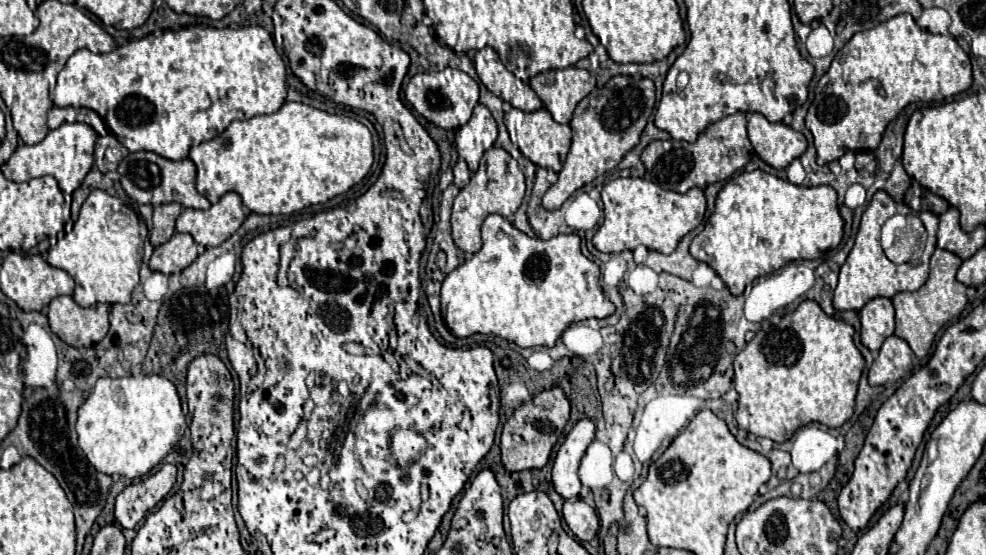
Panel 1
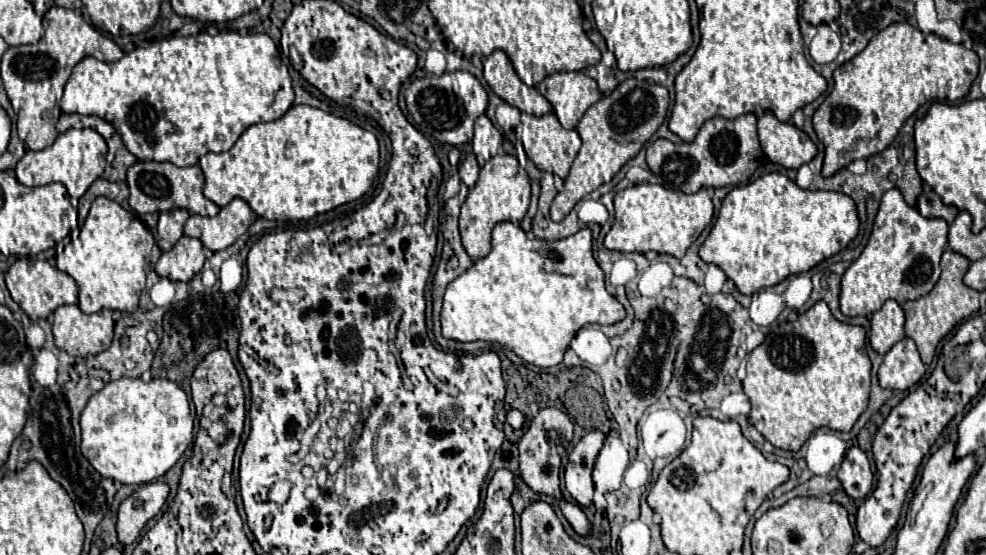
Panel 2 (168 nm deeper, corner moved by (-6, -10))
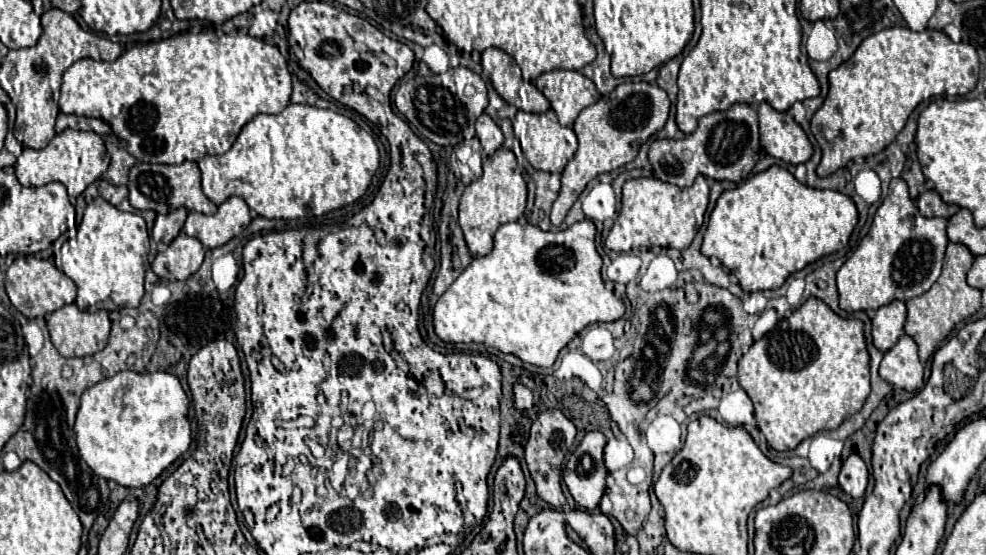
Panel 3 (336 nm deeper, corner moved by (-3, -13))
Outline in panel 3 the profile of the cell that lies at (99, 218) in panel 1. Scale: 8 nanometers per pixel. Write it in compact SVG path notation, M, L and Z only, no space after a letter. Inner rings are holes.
M93 199L77 227L75 238L61 248L61 270L77 285L77 307L81 311L121 311L141 303L144 296L145 263L150 235L139 213L125 213L105 199Z

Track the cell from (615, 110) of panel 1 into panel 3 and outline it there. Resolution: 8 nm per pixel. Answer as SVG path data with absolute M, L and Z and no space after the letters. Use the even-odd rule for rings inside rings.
M621 83L609 95L601 97L597 103L585 107L573 123L573 131L579 139L579 147L573 159L565 165L561 173L561 191L551 209L551 223L559 225L577 197L583 193L587 183L599 175L613 171L629 161L633 161L639 153L639 147L657 131L665 127L665 121L671 111L671 101L667 93L653 83Z

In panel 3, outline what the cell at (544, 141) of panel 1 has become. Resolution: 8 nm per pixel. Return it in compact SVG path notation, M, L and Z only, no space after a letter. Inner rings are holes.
M549 109L545 113L517 111L517 115L513 119L513 131L515 131L515 137L521 141L521 149L523 149L523 155L527 157L527 161L535 169L541 169L541 171L561 173L563 167L567 165L567 161L573 159L573 155L577 151L577 137L575 137L573 129L559 125L553 109Z

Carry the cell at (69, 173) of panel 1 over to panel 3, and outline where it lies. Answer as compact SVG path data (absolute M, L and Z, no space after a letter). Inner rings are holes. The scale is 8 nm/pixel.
M65 129L55 135L43 149L23 149L15 163L15 175L23 187L41 187L51 181L59 181L67 187L71 197L81 195L93 181L97 181L109 167L109 153L105 149L103 137L95 131Z

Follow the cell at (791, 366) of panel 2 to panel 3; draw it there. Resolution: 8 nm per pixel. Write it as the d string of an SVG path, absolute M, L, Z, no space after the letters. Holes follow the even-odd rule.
M809 297L787 319L789 329L773 329L755 341L739 359L739 385L755 405L755 419L775 451L795 449L803 439L827 429L837 429L845 417L857 413L869 395L869 353L863 321L839 317L821 299Z

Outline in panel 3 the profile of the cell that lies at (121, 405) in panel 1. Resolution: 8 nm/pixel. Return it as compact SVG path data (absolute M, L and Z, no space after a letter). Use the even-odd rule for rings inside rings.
M119 371L117 375L85 389L81 395L81 405L73 425L73 431L77 433L79 453L99 477L115 481L123 487L145 487L189 449L191 429L187 411L189 411L189 399L177 375L167 371L157 373Z

